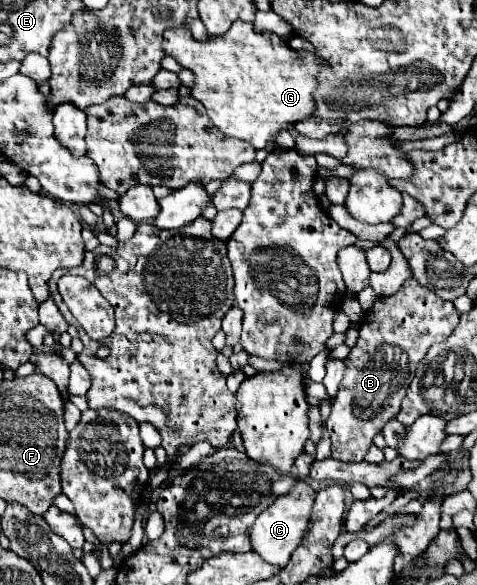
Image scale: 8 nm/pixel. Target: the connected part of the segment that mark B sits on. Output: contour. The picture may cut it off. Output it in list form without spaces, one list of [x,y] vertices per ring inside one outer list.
[[[407,279],[395,295],[375,301],[361,323],[355,347],[345,359],[347,371],[331,403],[331,415],[325,425],[331,435],[331,457],[345,463],[363,461],[373,437],[399,413],[419,361],[427,355],[431,345],[443,343],[457,323],[459,313],[455,305],[435,297],[425,303],[425,287],[419,287],[413,279]]]

